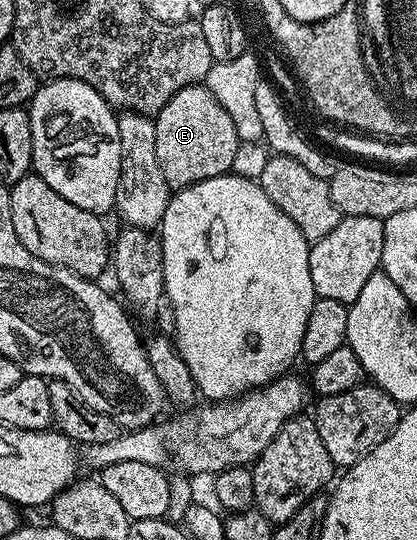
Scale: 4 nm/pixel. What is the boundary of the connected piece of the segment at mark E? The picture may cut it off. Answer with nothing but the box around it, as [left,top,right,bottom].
[155,84,241,190]

